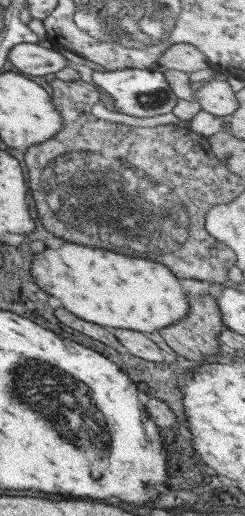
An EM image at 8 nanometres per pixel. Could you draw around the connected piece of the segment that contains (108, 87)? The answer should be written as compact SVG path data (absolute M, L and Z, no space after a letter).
M122 69L122 71L95 72L93 81L110 97L112 110L132 117L156 117L173 111L178 98L163 73L149 69Z

